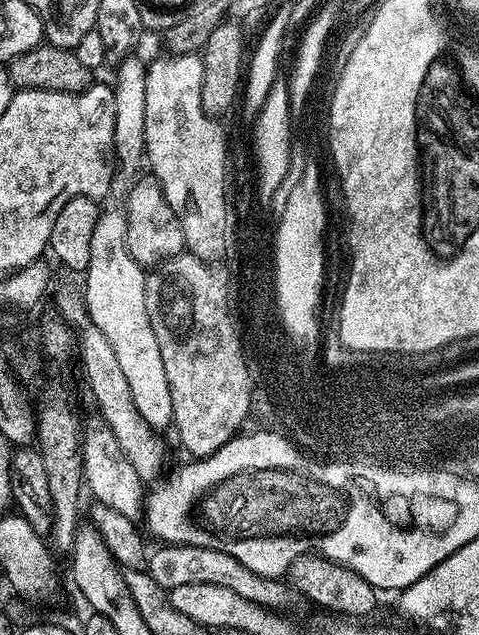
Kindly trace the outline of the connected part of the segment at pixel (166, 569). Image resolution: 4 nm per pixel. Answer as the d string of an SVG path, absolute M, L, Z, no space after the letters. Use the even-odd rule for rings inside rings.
M162 544L159 550L151 549L148 554L148 569L152 580L161 590L170 591L183 584L220 584L220 588L229 588L232 592L244 596L244 600L252 600L267 608L278 608L286 598L288 586L285 581L276 578L265 578L252 568L244 568L240 560L220 552L216 548L196 548L195 546L171 546Z

